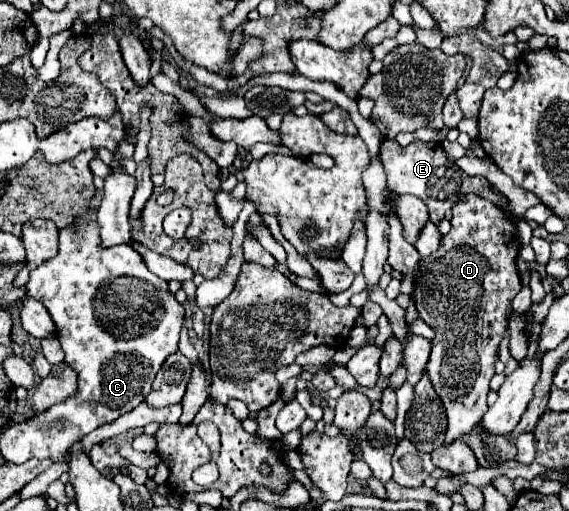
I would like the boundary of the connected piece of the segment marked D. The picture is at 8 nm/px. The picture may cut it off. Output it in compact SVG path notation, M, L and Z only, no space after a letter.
M468 193L452 207L450 225L452 229L440 239L440 247L426 259L420 259L414 273L418 317L434 329L426 371L446 407L446 443L464 437L488 409L486 395L494 375L498 345L506 335L512 299L522 289L516 269L520 241L506 209Z

